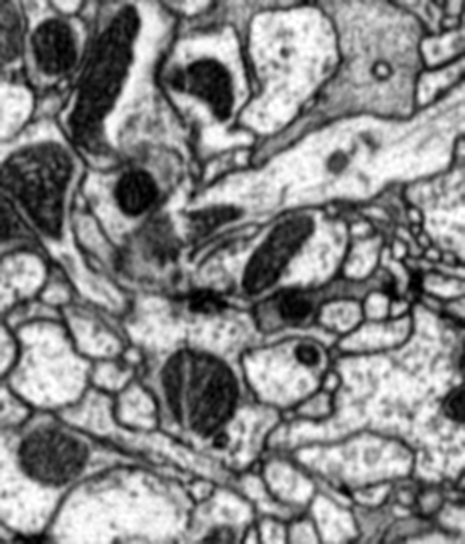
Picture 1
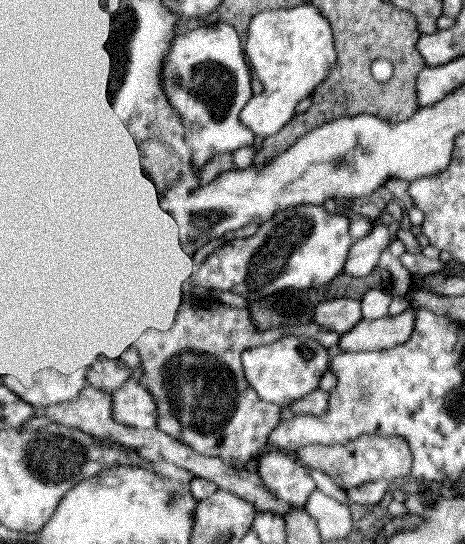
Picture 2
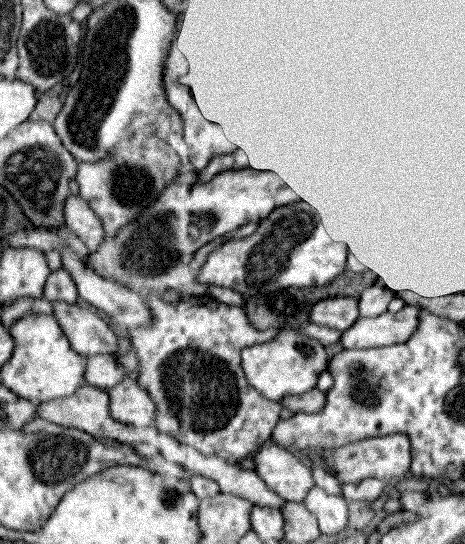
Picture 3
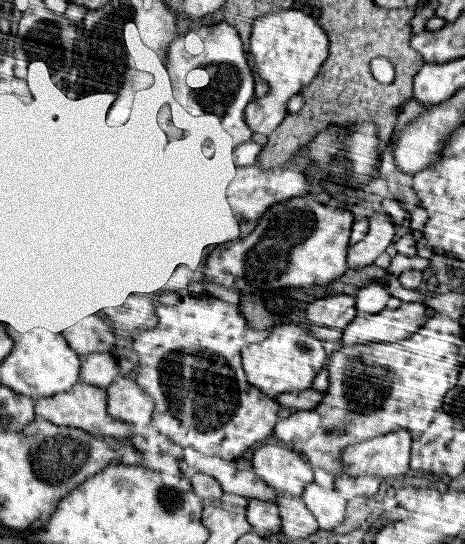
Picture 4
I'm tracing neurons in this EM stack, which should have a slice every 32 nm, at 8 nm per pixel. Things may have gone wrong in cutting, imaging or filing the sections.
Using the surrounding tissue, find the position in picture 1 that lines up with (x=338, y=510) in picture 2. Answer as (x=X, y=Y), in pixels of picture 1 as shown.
(x=338, y=510)

